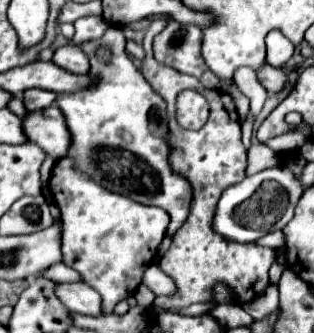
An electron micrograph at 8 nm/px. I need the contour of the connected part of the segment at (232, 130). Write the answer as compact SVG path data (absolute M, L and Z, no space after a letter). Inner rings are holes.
M167 18L155 19L149 25L149 29L145 31L145 37L143 37L145 59L141 61L141 75L167 101L167 115L169 115L169 141L167 141L167 145L171 147L173 153L177 151L177 165L173 165L173 169L191 183L193 199L191 199L191 211L189 211L187 221L177 229L171 247L167 249L167 253L159 261L161 271L167 273L177 283L177 295L175 297L157 297L153 301L153 305L157 305L165 311L175 311L175 309L189 307L193 303L211 301L209 291L219 281L233 289L239 303L251 301L253 297L259 297L265 291L265 287L269 285L267 273L269 273L269 267L277 259L277 251L267 249L267 247L257 247L257 245L241 245L241 243L225 241L217 233L213 233L213 229L211 229L213 209L217 207L221 193L229 185L235 185L237 181L245 179L247 149L241 141L239 115L235 113L233 101L225 93L205 91L195 77L183 75L183 73L179 73L171 67L165 67L153 59L151 41L155 37L155 33L162 31L166 25ZM183 89L203 91L203 95L209 103L209 109L211 109L209 121L199 131L181 129L175 121L175 97Z

